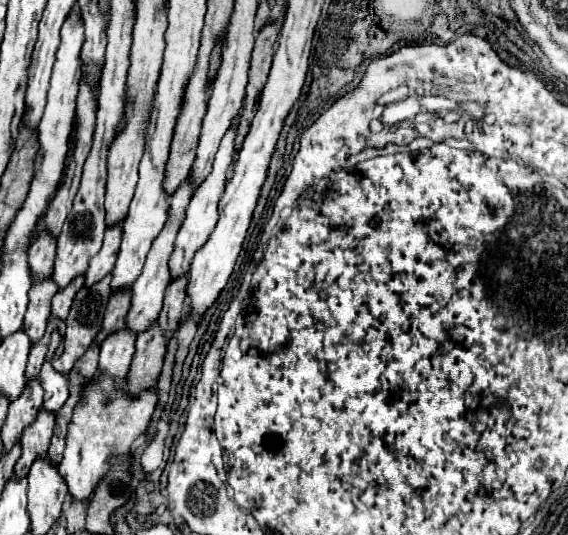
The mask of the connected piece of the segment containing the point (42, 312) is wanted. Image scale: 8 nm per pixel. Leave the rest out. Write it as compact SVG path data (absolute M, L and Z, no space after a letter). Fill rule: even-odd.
M46 279L44 283L34 283L28 293L28 311L24 315L24 333L30 339L30 345L38 343L44 335L44 329L48 325L48 311L50 301L56 295L56 283L52 279Z

